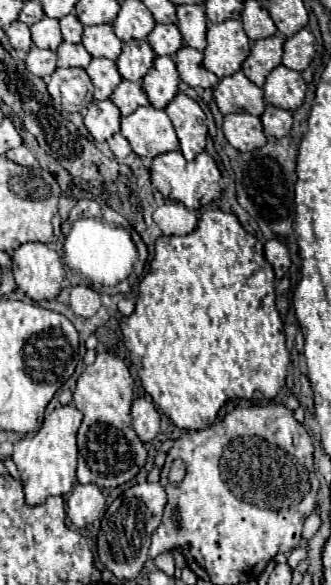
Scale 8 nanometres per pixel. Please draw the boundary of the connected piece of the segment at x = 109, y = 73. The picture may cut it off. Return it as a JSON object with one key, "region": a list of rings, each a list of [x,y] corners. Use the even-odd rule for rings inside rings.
{"region":[[[93,58],[89,66],[85,68],[89,78],[95,86],[95,100],[105,100],[111,96],[117,82],[121,82],[121,76],[117,72],[117,66],[113,60],[107,58]]]}

